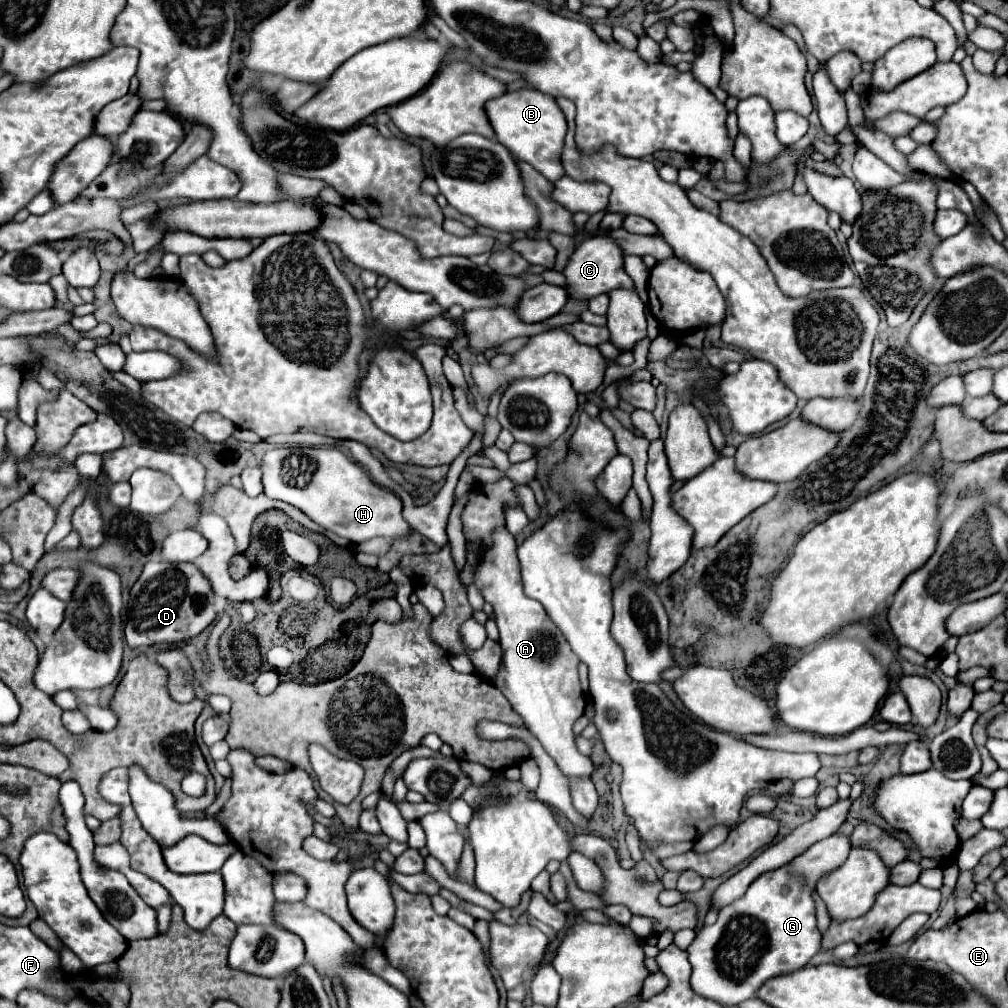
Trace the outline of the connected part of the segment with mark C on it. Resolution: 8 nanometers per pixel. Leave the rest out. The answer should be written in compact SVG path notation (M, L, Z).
M589 237L585 239L575 253L569 257L565 269L565 291L569 299L577 301L591 301L601 293L609 293L613 289L635 289L631 277L623 269L623 253L609 237Z

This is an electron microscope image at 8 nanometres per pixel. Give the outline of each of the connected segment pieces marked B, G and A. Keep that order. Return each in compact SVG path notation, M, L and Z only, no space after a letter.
M537 89L509 91L501 97L487 101L485 111L495 129L497 141L505 145L519 161L535 165L535 169L543 173L543 177L547 177L551 183L565 175L565 169L561 165L561 151L567 133L567 121L561 109L555 105L553 97L547 97Z
M831 835L823 841L817 841L807 849L807 853L801 855L801 871L795 873L791 871L791 865L783 865L775 871L767 871L761 877L757 877L747 893L739 897L737 901L729 903L719 911L717 921L709 929L701 929L697 933L695 941L691 943L691 963L693 963L693 973L691 973L691 989L707 999L719 1001L723 1005L737 1005L749 997L753 997L763 985L763 981L777 977L777 973L789 973L795 969L801 969L807 965L807 961L819 953L821 949L821 933L817 929L815 921L815 899L813 893L817 891L817 883L829 875L831 871L839 869L843 861L849 855L849 837L845 835Z
M501 525L491 533L491 539L493 539L493 543L487 549L483 549L483 547L467 547L467 549L471 549L471 553L477 555L477 563L473 565L473 569L475 569L473 585L479 589L481 597L493 605L495 623L501 633L499 645L503 649L503 659L501 659L501 667L493 679L493 685L507 697L511 707L523 717L525 727L529 731L533 731L533 735L541 741L543 749L551 755L551 759L557 763L557 767L565 775L591 775L593 763L589 757L585 757L577 751L575 739L573 739L575 737L573 723L583 715L583 709L585 709L585 695L583 695L579 675L577 675L579 657L573 655L571 647L567 645L567 639L555 627L555 623L549 619L543 605L525 595L523 583L521 583L521 573L519 573L519 561L515 557L517 543L515 543L513 535L507 531L505 525Z

